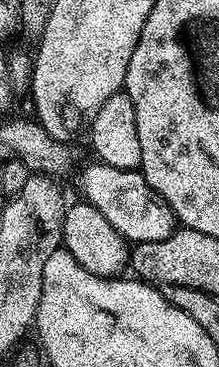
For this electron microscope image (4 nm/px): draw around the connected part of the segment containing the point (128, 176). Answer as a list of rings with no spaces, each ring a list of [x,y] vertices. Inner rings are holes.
[[[103,163],[95,164],[84,173],[83,200],[102,211],[102,215],[106,215],[106,220],[110,222],[110,227],[121,233],[125,241],[154,243],[158,239],[167,239],[171,233],[176,232],[176,213],[166,203],[166,199],[162,199],[162,195],[158,195],[158,191],[146,183],[144,174],[139,169],[119,169]]]

